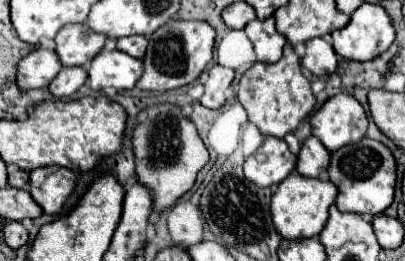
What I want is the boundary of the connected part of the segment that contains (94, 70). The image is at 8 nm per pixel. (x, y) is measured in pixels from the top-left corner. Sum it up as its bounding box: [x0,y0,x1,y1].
[89,49,143,91]

